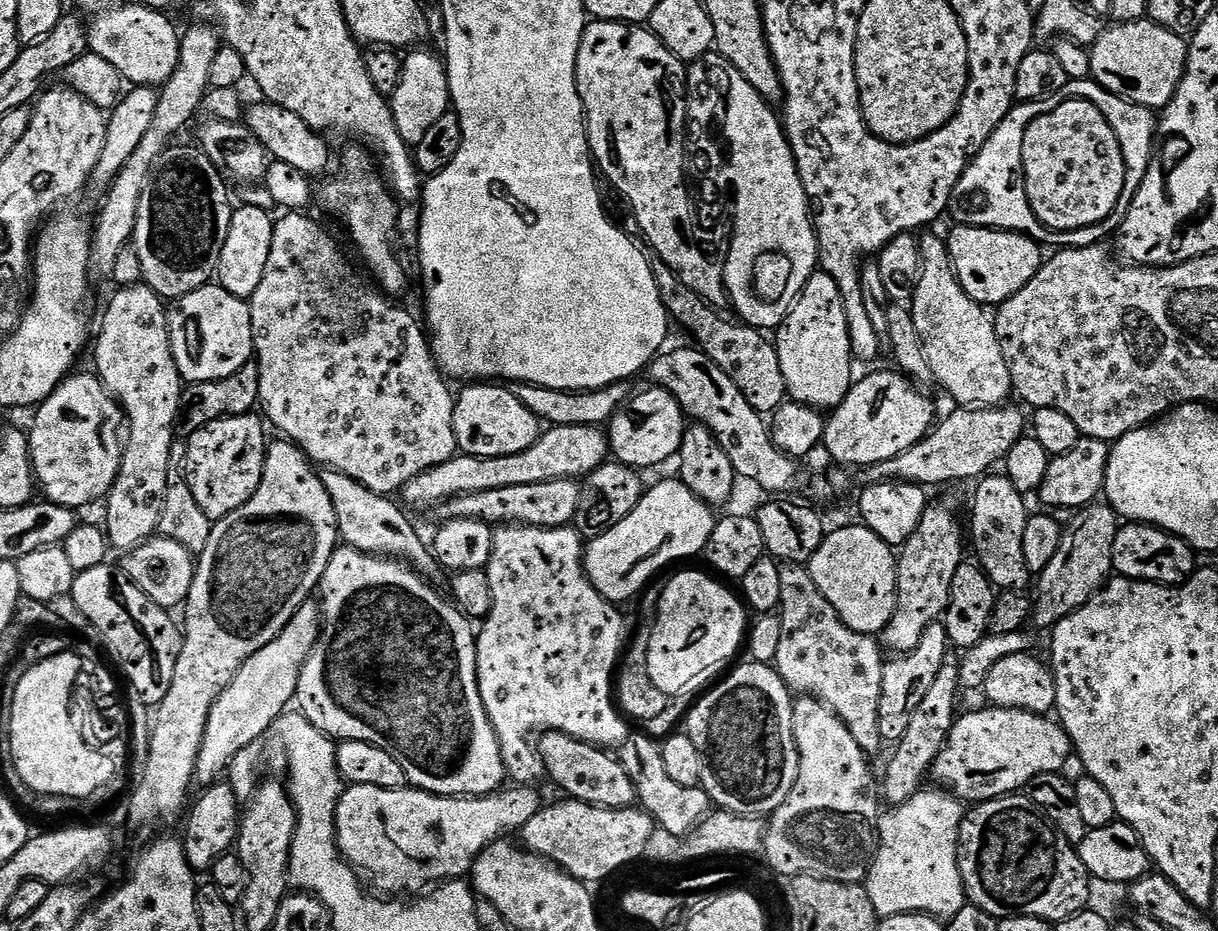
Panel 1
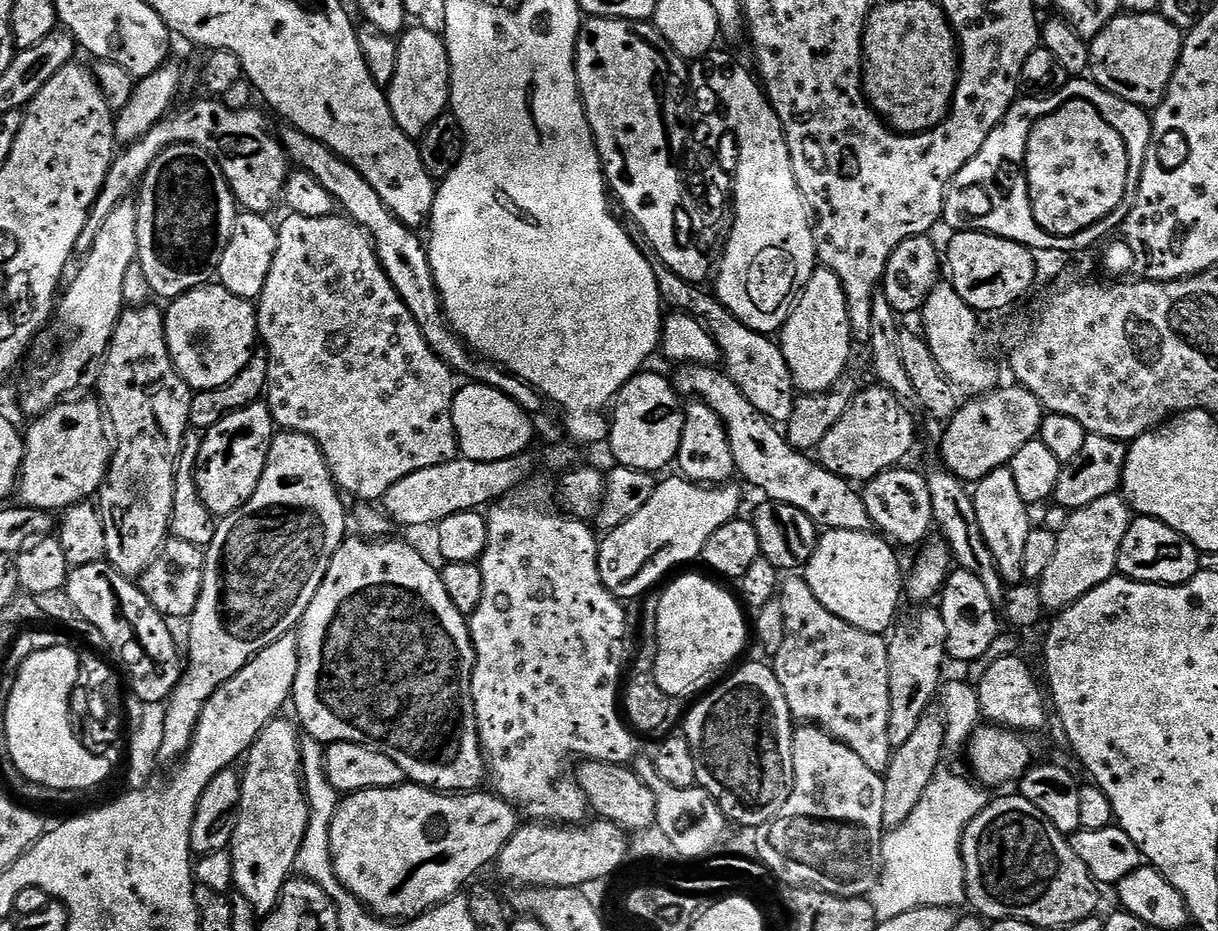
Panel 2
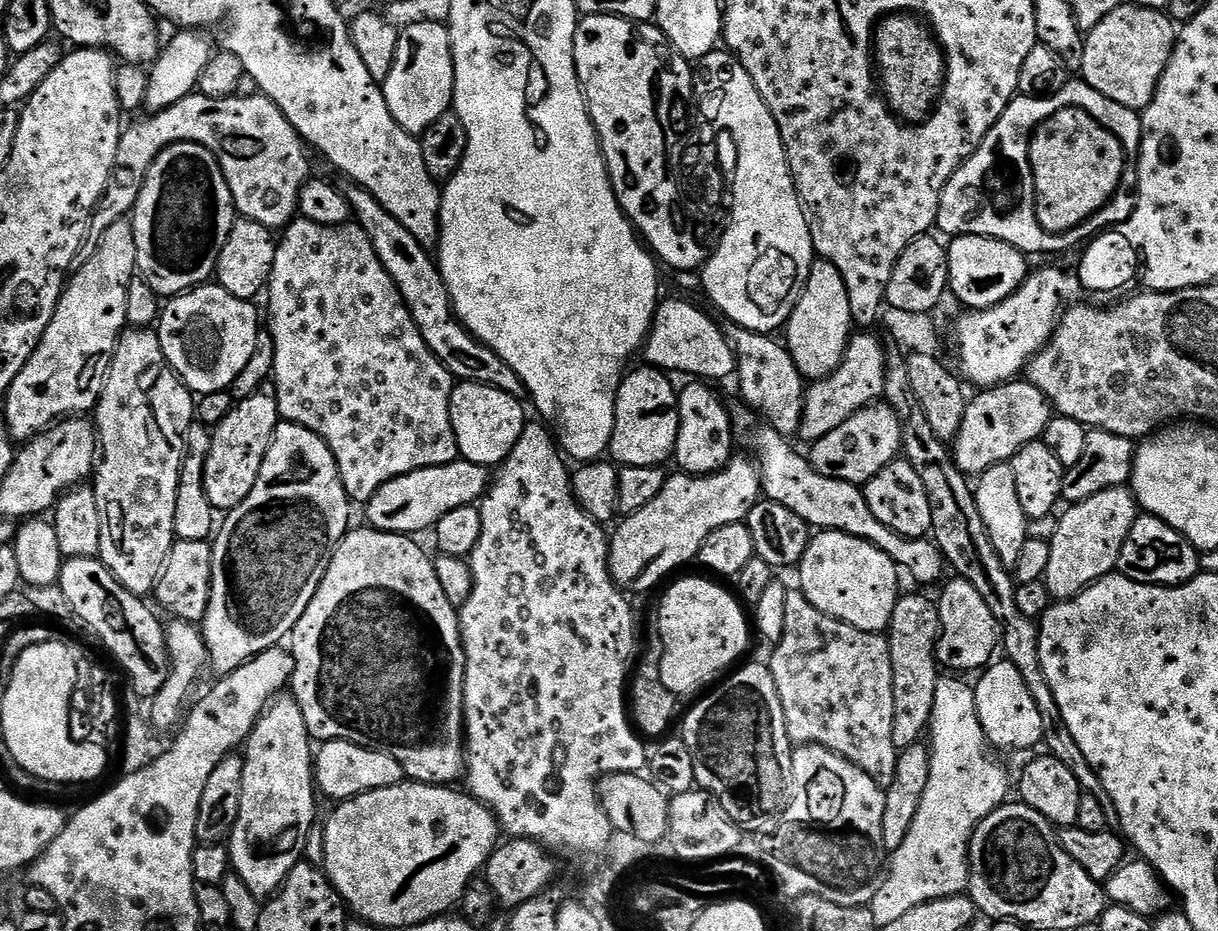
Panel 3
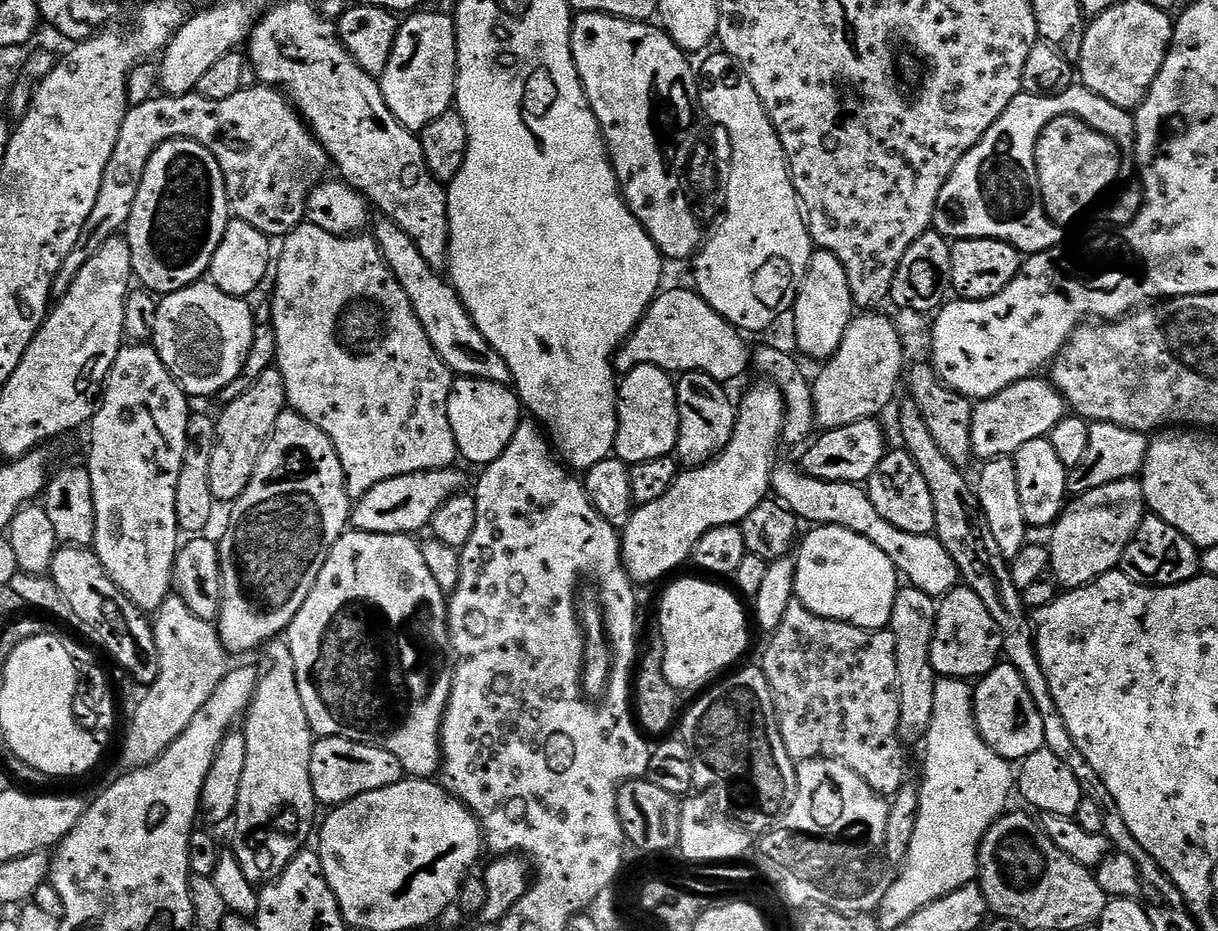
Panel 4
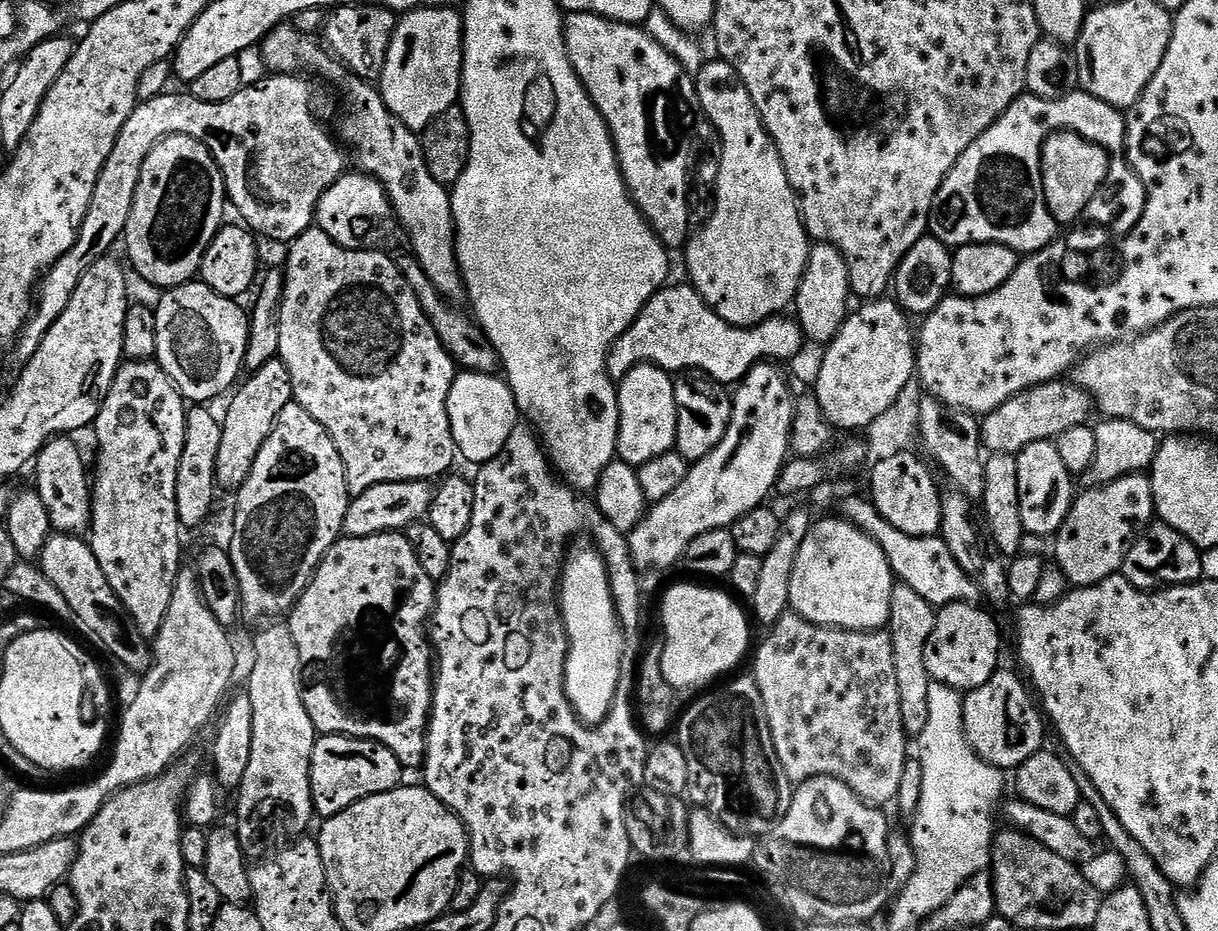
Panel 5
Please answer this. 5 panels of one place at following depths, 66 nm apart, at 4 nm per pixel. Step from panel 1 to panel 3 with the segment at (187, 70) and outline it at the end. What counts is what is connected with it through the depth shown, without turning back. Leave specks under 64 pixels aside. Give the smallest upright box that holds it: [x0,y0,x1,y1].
[2,218,136,441]

